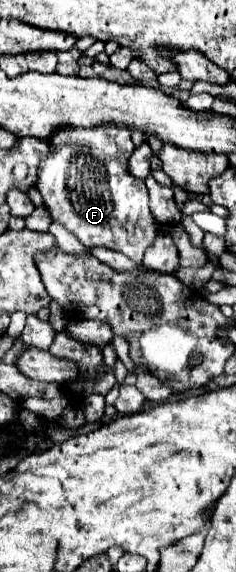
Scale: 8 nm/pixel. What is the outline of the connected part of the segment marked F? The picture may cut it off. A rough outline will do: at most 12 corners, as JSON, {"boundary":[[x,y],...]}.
{"boundary":[[59,127],[37,189],[85,247],[141,263],[157,225],[131,129]]}

